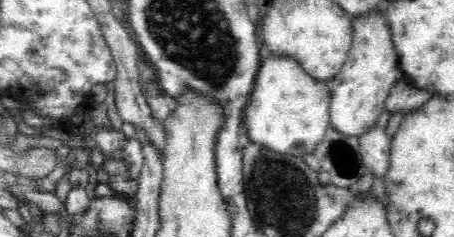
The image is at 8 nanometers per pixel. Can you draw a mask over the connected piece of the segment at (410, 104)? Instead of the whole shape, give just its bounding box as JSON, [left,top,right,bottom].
[384,78,430,116]

